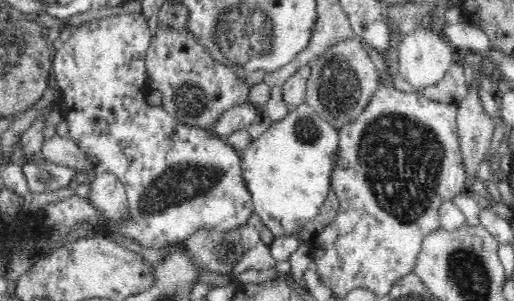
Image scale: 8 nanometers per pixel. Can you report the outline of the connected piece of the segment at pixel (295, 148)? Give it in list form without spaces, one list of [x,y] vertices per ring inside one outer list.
[[[305,100],[288,110],[281,120],[275,120],[259,138],[252,139],[249,146],[240,152],[243,178],[254,202],[254,211],[270,228],[274,237],[298,235],[307,222],[319,214],[332,190],[331,178],[336,168],[335,154],[340,148],[339,137],[338,128],[322,118],[319,111]]]

